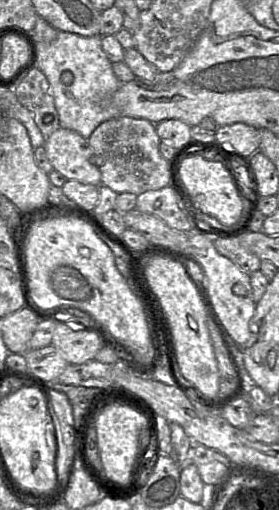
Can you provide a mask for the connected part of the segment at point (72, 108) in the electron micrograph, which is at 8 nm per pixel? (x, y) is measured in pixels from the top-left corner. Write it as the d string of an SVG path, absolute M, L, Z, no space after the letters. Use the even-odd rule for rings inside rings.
M59 30L54 44L37 46L33 65L42 71L49 81L60 127L73 130L86 139L102 122L122 116L112 103L112 95L122 83L114 74L113 63L102 49L101 38L101 35L83 37ZM64 71L70 71L74 76L70 85L61 82Z

